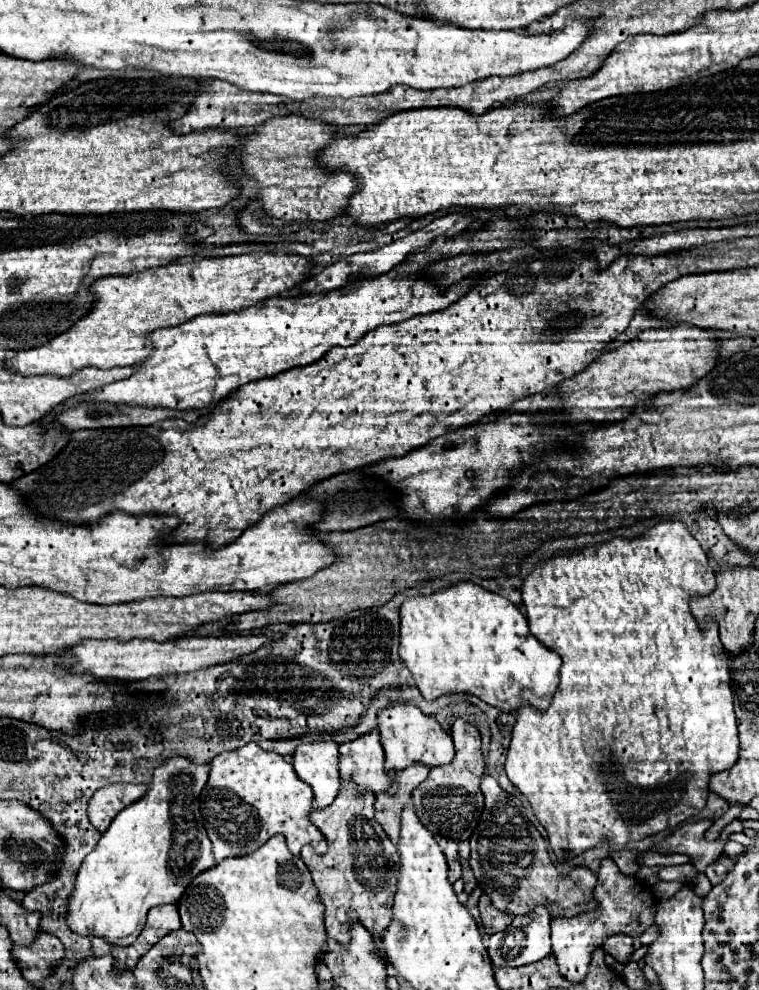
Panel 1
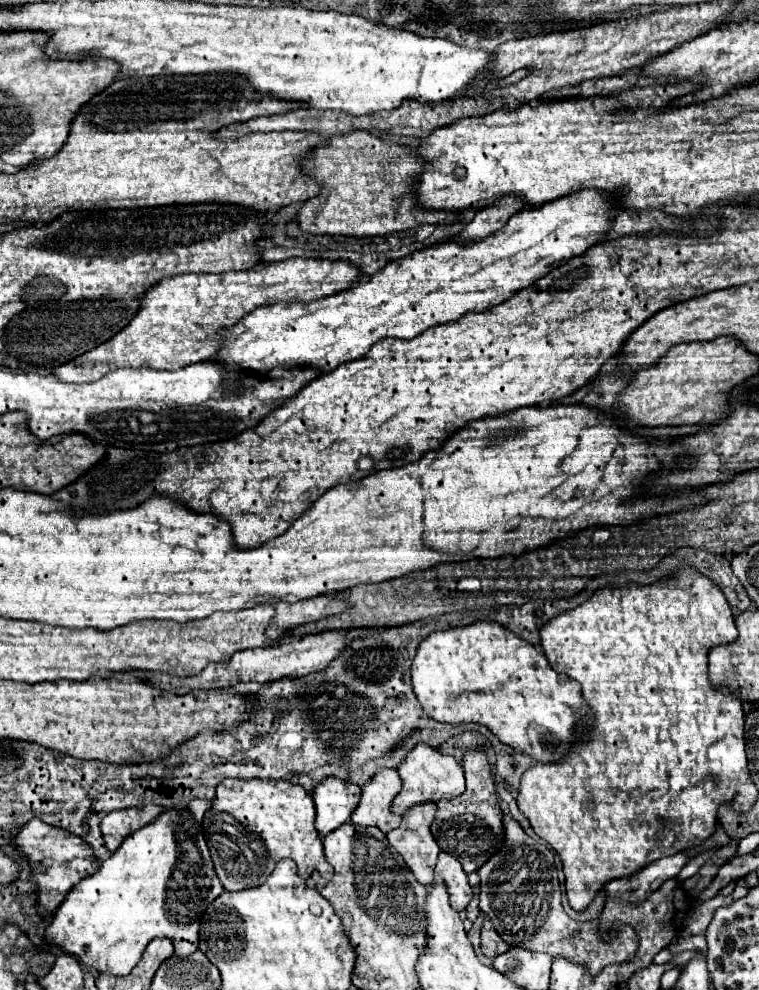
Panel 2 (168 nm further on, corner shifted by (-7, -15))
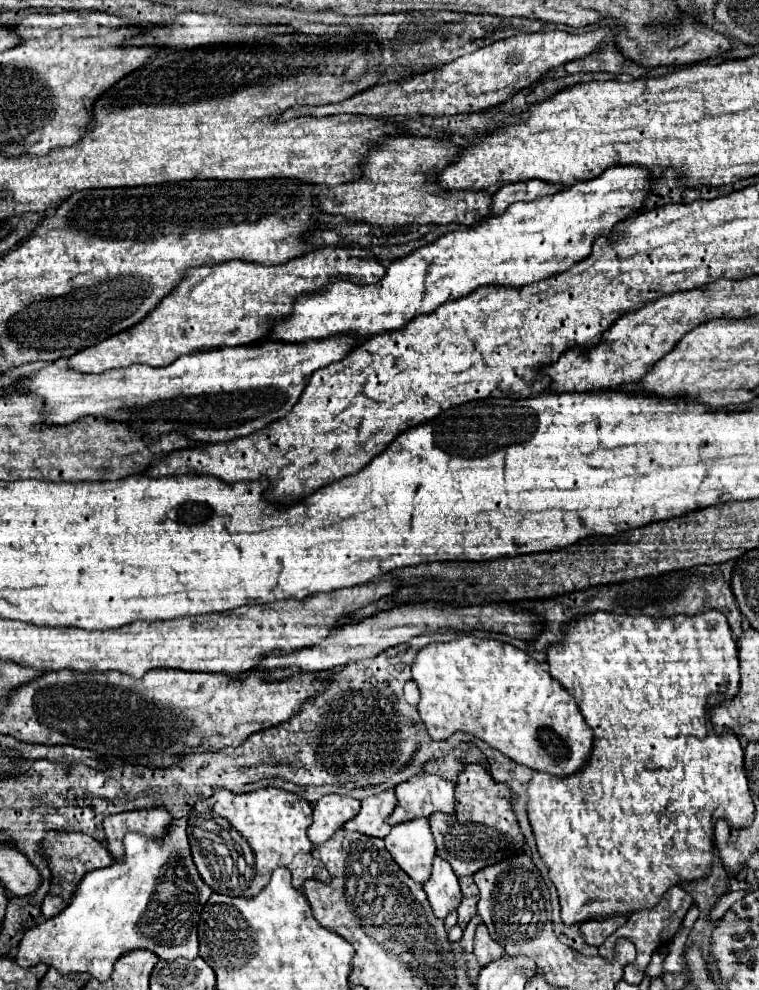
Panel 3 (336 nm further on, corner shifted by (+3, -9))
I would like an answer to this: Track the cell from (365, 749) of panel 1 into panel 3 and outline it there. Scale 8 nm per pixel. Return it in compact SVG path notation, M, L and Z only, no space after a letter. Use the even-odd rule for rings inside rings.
M386 790L382 794L370 796L362 802L360 814L352 818L350 822L346 822L344 828L352 832L374 836L374 838L386 838L390 830L390 826L386 824L386 818L388 814L392 814L394 808L396 808L394 790Z

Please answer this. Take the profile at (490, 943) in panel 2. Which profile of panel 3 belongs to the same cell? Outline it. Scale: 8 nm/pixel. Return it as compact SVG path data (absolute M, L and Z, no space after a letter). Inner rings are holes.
M480 924L476 928L476 940L474 940L474 956L476 956L478 964L486 966L486 964L494 962L496 958L502 958L504 954L506 954L504 948L496 940L492 940L492 936L486 930L486 926Z

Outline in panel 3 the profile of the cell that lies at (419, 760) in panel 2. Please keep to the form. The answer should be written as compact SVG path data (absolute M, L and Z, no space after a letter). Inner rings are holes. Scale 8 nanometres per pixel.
M416 774L408 782L396 786L398 806L390 814L388 824L396 826L400 822L410 822L412 818L428 818L434 812L454 814L454 784L432 776L432 774Z

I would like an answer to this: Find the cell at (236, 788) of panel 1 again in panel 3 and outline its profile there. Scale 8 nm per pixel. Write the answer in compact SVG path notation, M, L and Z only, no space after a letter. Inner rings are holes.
M220 788L212 798L198 802L188 816L188 842L192 860L198 868L200 878L214 892L228 896L254 898L270 882L270 876L276 868L288 868L292 874L292 886L298 890L308 878L316 878L328 884L330 882L328 870L324 870L324 864L312 856L312 842L306 836L310 824L312 824L310 802L292 792L284 792L280 788L260 788L256 792L238 796Z

